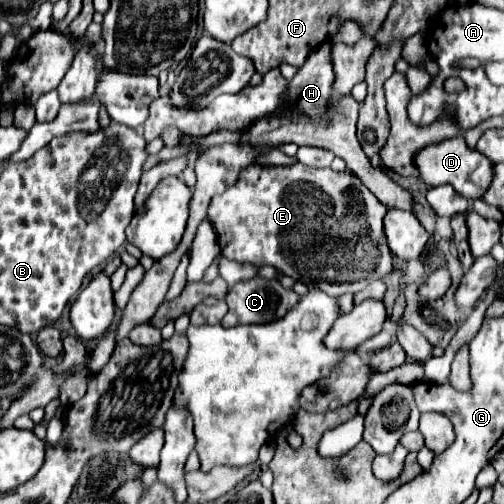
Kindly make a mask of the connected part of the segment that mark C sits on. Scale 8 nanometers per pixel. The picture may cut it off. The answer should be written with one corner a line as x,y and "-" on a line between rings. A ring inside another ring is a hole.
255,276
247,282
239,282
233,288
229,288
227,294
227,306
229,312
223,318
223,326
237,326
237,324
265,324
275,318
283,318
295,304
299,304
301,296
295,290
285,290
277,280
265,280
261,276

